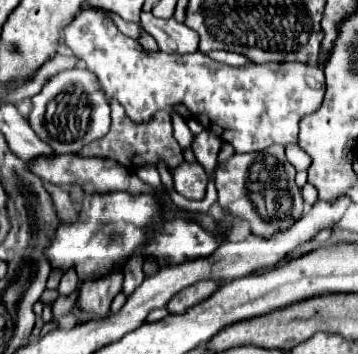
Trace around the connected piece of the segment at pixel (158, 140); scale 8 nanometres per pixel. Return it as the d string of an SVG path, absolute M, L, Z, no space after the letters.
M110 99L110 109L112 109L112 127L110 127L108 135L104 135L102 139L92 141L90 145L82 147L76 153L78 157L114 159L122 167L130 167L130 169L138 169L138 167L144 167L144 165L158 167L158 163L164 161L168 171L174 171L184 161L182 149L172 135L170 111L158 113L158 117L154 117L154 121L150 121L150 125L130 125L130 121L126 121L126 115L124 115L124 111L122 111L122 107L116 99Z

